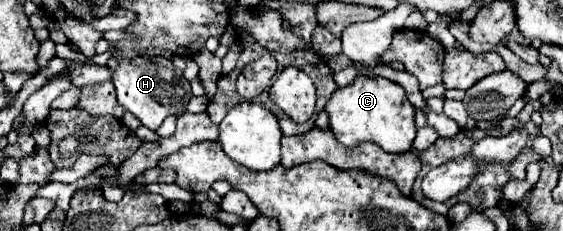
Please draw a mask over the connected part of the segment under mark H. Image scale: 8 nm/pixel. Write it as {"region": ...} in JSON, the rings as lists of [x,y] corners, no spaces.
{"region":[[[134,57],[134,59],[110,59],[106,65],[112,71],[112,83],[118,91],[118,103],[134,113],[142,125],[156,131],[168,115],[184,113],[184,103],[192,97],[190,83],[176,77],[176,67],[164,57]]]}

